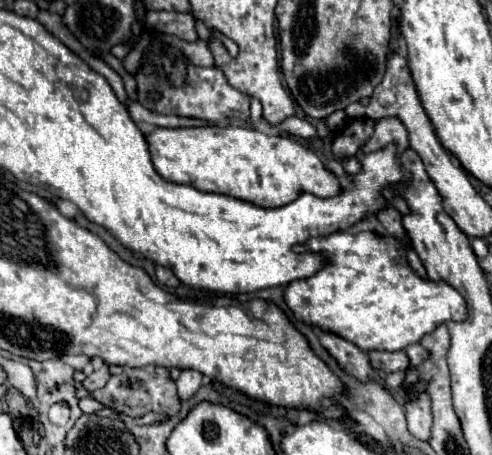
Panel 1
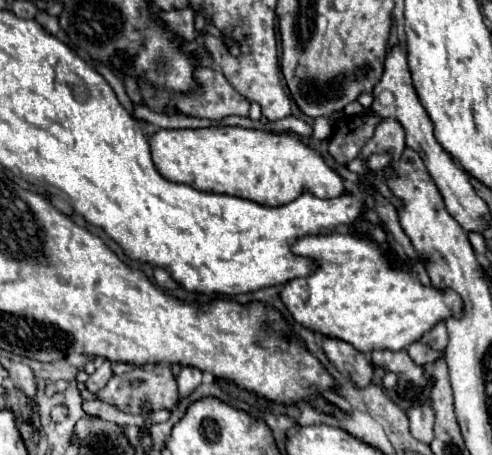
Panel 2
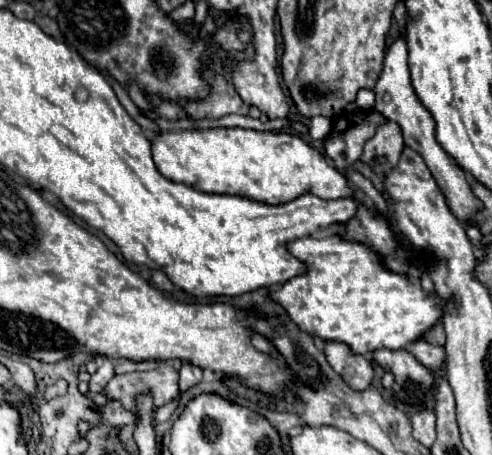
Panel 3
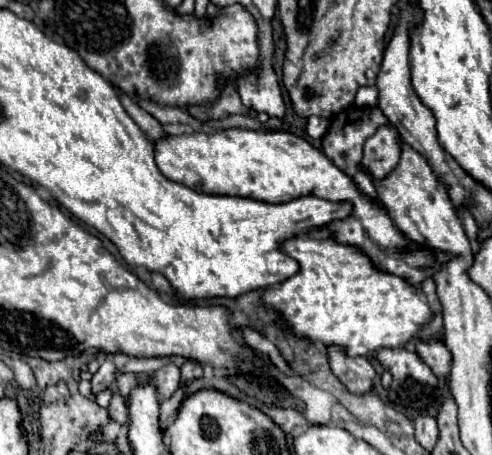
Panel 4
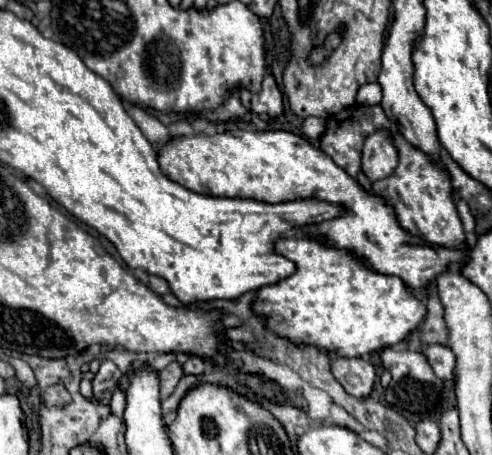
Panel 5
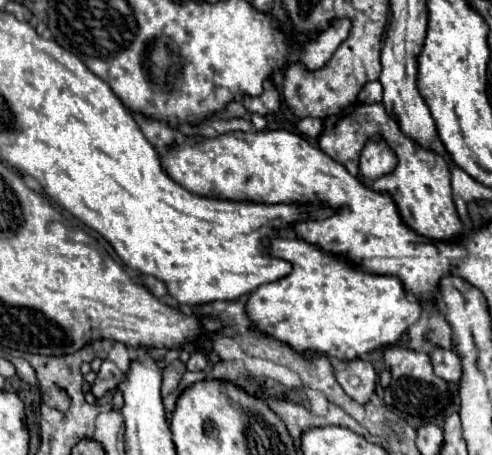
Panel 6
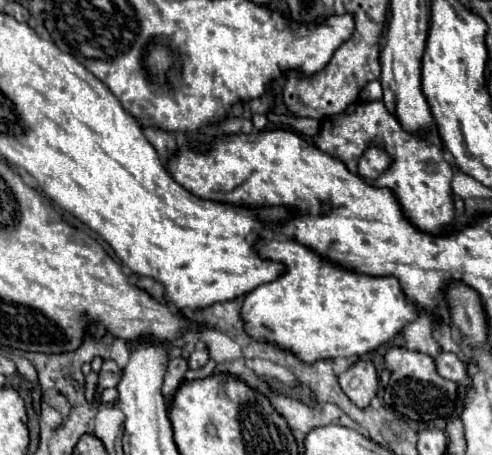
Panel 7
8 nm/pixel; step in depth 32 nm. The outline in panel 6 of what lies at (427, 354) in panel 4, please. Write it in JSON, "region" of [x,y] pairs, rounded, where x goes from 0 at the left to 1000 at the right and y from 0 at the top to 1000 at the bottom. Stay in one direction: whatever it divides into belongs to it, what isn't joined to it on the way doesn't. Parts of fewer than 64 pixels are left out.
{"region":[[[886,765],[878,778],[878,800],[882,800],[882,818],[911,835],[911,840],[935,840],[939,831],[939,800],[935,800],[935,787],[927,774],[919,769],[898,769],[898,765]]]}

